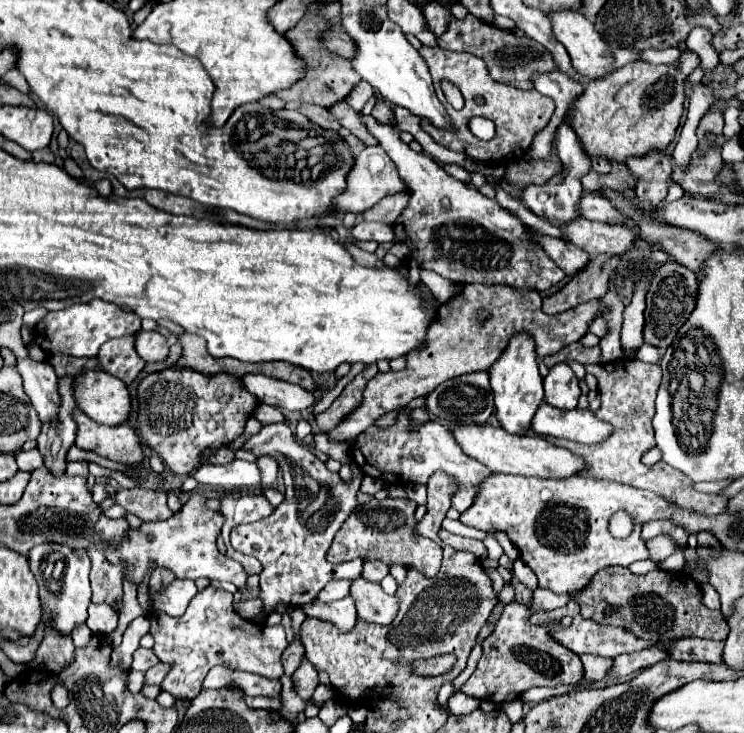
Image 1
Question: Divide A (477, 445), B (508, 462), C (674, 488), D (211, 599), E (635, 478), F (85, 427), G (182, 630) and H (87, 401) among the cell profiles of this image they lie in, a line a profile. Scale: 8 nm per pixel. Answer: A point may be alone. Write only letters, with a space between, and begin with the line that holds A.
A B
C E
D G
F
H

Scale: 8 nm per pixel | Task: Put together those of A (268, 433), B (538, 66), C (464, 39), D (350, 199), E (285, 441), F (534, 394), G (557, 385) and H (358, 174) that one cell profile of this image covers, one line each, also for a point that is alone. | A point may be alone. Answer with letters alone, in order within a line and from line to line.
A E
B C
D H
F
G

